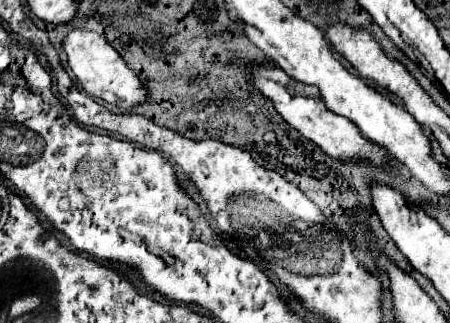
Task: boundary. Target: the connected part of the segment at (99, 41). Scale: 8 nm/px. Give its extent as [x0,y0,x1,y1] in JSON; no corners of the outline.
[63,29,149,111]

